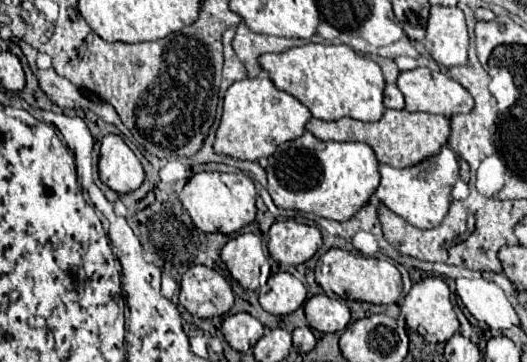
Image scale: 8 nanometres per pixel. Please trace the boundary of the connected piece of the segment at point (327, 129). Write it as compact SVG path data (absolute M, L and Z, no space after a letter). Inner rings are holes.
M384 110L378 122L360 122L354 118L340 118L334 122L310 118L306 130L312 132L318 140L336 140L336 142L366 142L378 162L390 164L394 168L408 168L422 162L426 156L434 156L448 142L450 122L446 116L428 114L428 112L408 112L408 110Z

